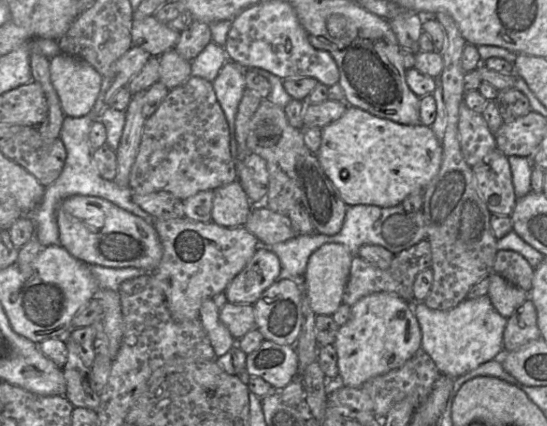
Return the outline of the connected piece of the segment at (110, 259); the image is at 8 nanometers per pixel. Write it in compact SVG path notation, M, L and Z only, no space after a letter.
M73 195L66 198L58 208L57 223L60 245L73 257L85 263L111 268L135 267L152 272L162 258L162 245L154 226L101 197Z

